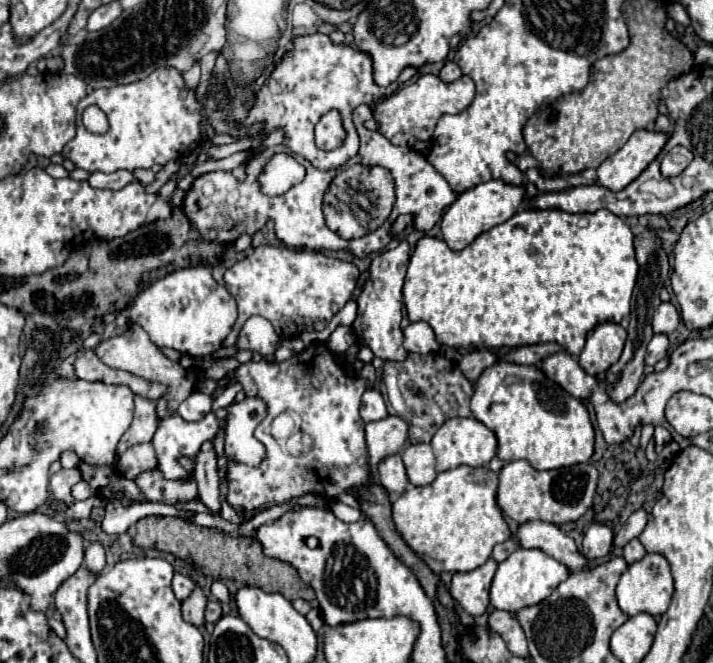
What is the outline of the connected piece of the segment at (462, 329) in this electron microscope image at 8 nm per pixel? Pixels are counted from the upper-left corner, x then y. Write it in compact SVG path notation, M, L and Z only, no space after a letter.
M523 210L517 212L513 218L509 218L507 222L483 232L473 244L469 244L465 250L461 252L453 252L449 250L449 246L439 240L439 238L421 238L411 254L409 260L409 270L405 276L405 286L403 286L403 300L405 300L405 308L407 308L407 316L411 322L427 322L437 340L445 346L453 346L459 350L481 350L481 348L515 348L515 346L533 346L533 344L543 344L543 342L555 342L559 344L567 354L571 356L579 356L587 334L603 322L621 322L625 316L629 316L631 310L631 296L633 296L633 288L637 282L637 274L639 274L639 262L635 258L635 234L631 232L631 228L613 212L609 210L597 210L595 214L569 214L563 210Z

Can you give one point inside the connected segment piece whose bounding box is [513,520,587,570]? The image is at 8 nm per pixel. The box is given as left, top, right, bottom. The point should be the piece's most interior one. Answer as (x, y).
(547, 537)

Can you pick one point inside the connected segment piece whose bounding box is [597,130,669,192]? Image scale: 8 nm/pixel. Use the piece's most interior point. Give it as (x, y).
(641, 149)

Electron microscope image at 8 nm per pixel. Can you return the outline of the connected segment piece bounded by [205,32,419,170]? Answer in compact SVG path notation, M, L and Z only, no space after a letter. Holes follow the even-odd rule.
M315 32L311 36L295 38L293 44L295 44L295 50L291 54L283 56L281 64L277 64L273 74L267 78L263 90L257 94L257 102L249 110L247 122L241 128L229 128L223 122L225 114L221 110L217 110L219 100L217 100L217 96L213 96L215 94L215 78L211 78L211 96L209 96L207 106L205 106L205 108L213 108L213 116L209 118L209 122L217 132L243 136L249 124L265 120L263 130L273 132L275 128L283 128L285 130L285 144L293 152L307 158L315 168L319 168L319 170L339 168L359 150L359 136L357 136L355 126L351 122L353 108L357 108L359 104L377 104L381 98L387 98L389 94L393 94L401 84L409 82L419 70L409 66L399 74L399 78L393 84L389 84L387 88L381 88L373 80L371 58L365 52L359 52L347 44L335 46L329 40L329 36L319 34L319 32ZM333 108L337 108L341 112L347 138L343 140L343 146L339 146L331 152L325 152L325 150L319 150L315 146L315 124L319 122L319 118L323 114L327 114Z

